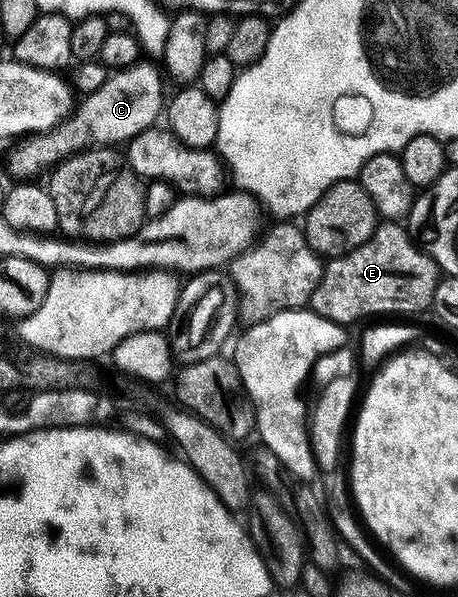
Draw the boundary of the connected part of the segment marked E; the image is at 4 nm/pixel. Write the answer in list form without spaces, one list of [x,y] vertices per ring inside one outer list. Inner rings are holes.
[[[381,222],[363,246],[345,256],[332,257],[322,267],[321,280],[313,291],[311,308],[323,318],[342,326],[350,326],[364,316],[381,316],[384,312],[421,312],[432,305],[438,279],[437,264],[419,247],[408,227],[401,222]]]

